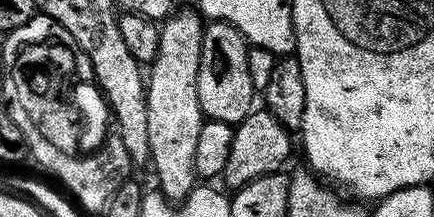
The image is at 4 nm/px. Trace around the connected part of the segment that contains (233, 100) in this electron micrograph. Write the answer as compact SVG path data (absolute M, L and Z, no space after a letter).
M214 20L205 23L196 85L198 86L198 102L209 121L217 120L220 123L235 126L253 112L254 89L250 82L249 47L244 35L230 22Z

